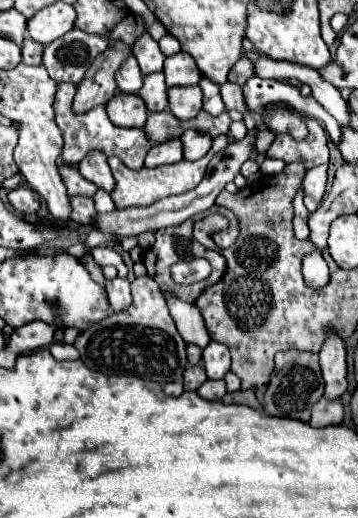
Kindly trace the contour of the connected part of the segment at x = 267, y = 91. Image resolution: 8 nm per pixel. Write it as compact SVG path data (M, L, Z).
M253 77L253 79L249 79L245 83L243 95L245 95L247 109L249 109L249 113L243 115L248 131L255 128L251 111L263 109L263 105L267 105L271 101L285 101L285 103L293 105L295 109L303 111L307 117L317 119L327 129L329 139L335 145L339 145L339 141L341 141L341 127L337 125L337 121L313 97L303 97L299 93L299 89L293 87L293 85L289 85L289 83L281 83L281 81L275 81L275 79L259 79L259 77Z

